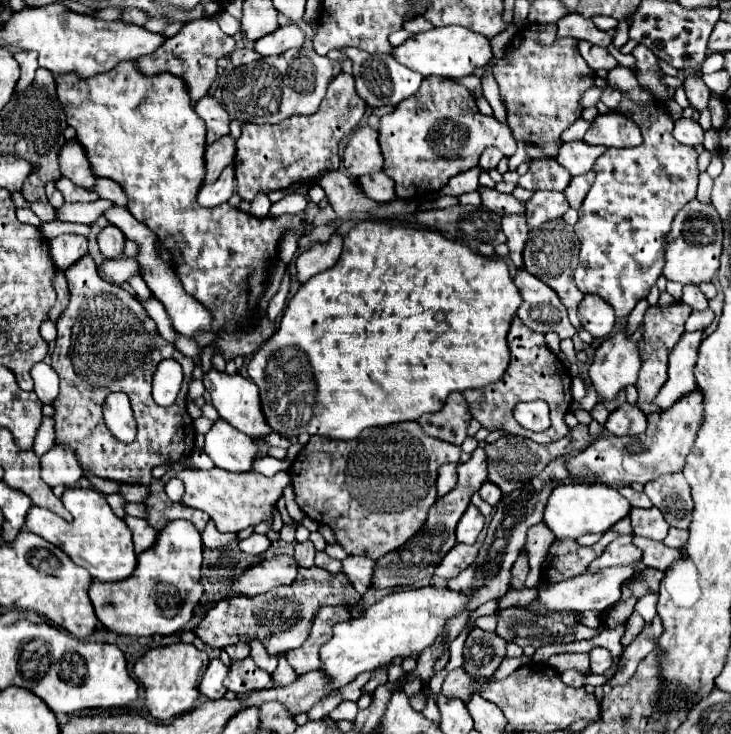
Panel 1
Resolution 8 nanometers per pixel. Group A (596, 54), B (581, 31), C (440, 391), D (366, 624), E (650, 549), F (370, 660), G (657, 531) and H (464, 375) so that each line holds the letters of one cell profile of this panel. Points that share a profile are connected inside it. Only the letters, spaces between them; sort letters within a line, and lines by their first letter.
A
B
C H
D F
E
G

